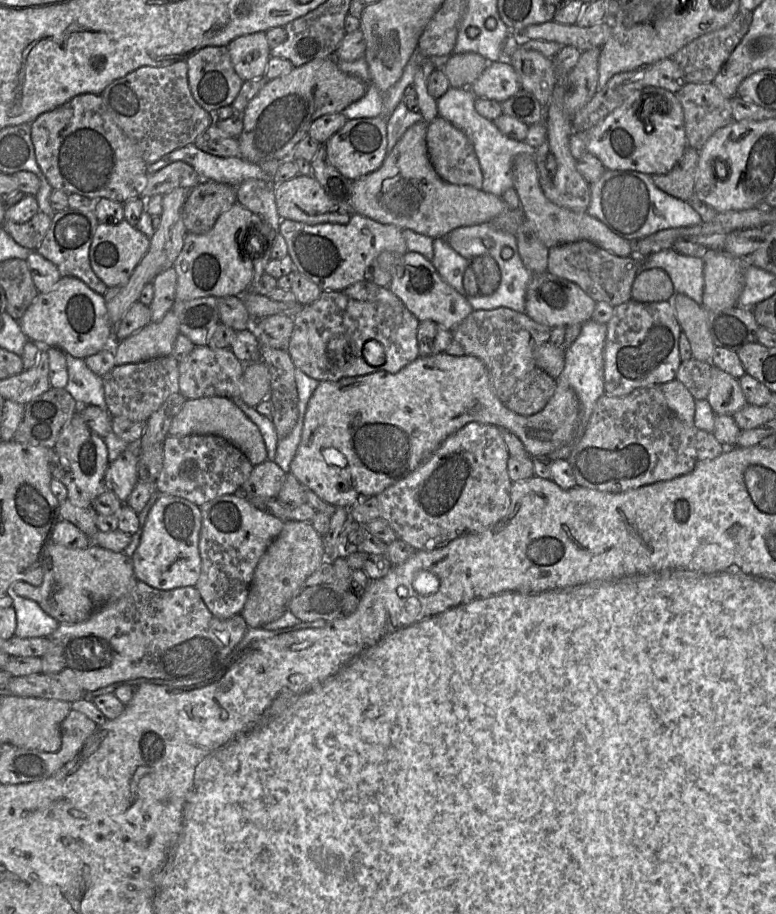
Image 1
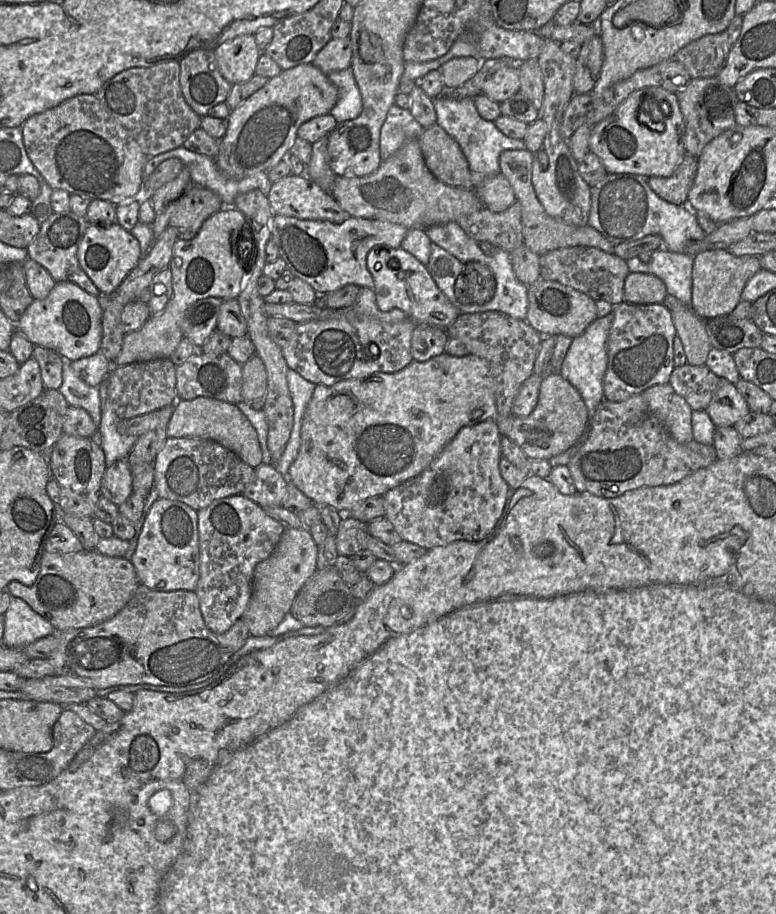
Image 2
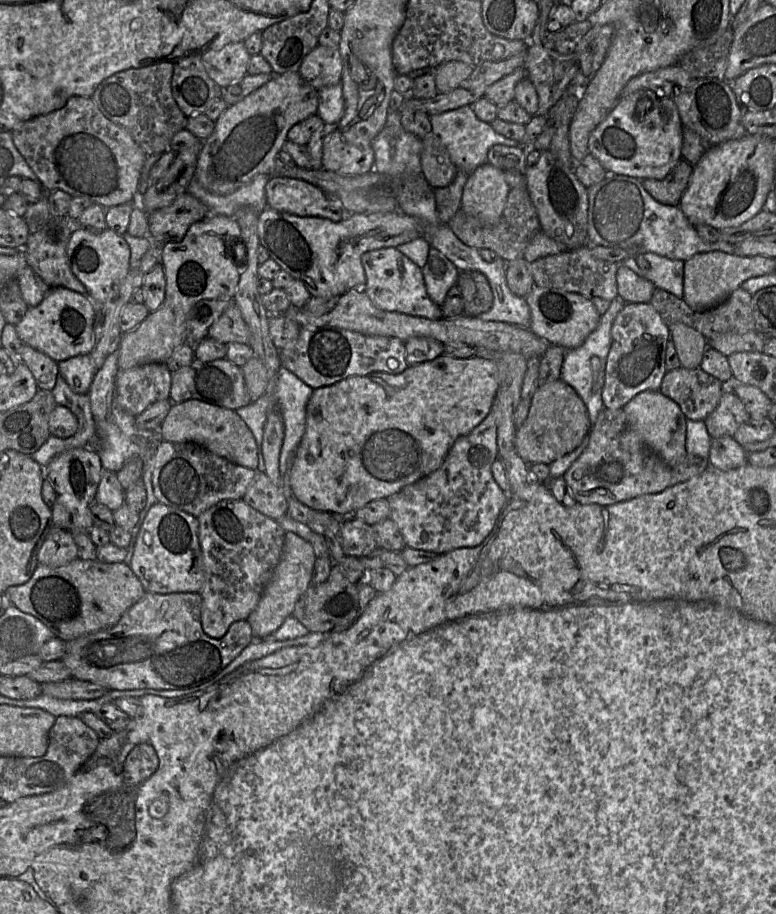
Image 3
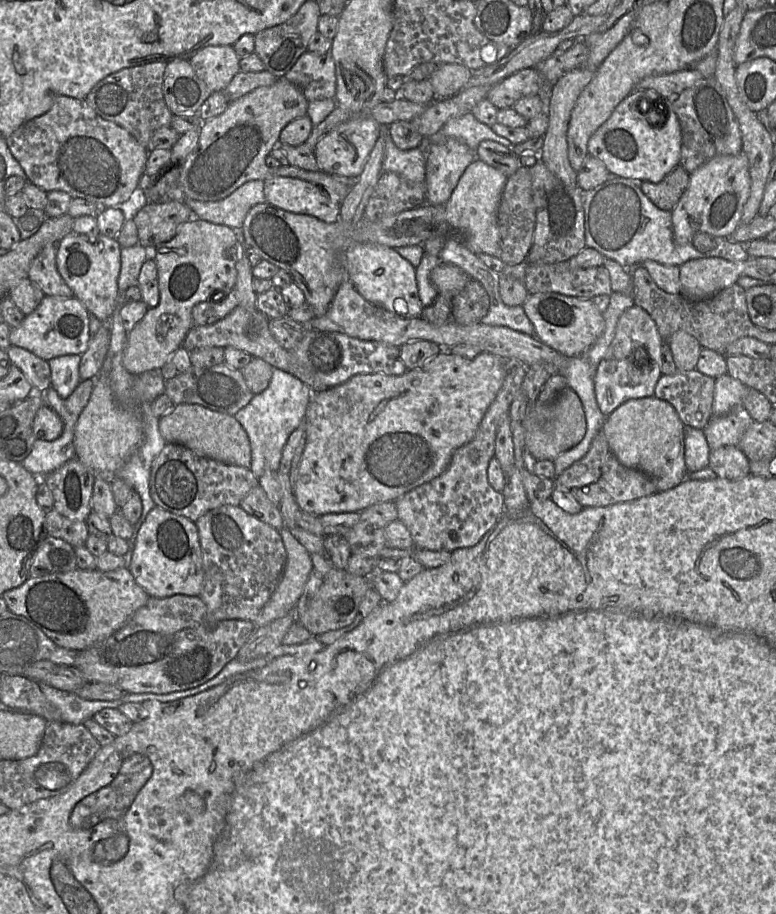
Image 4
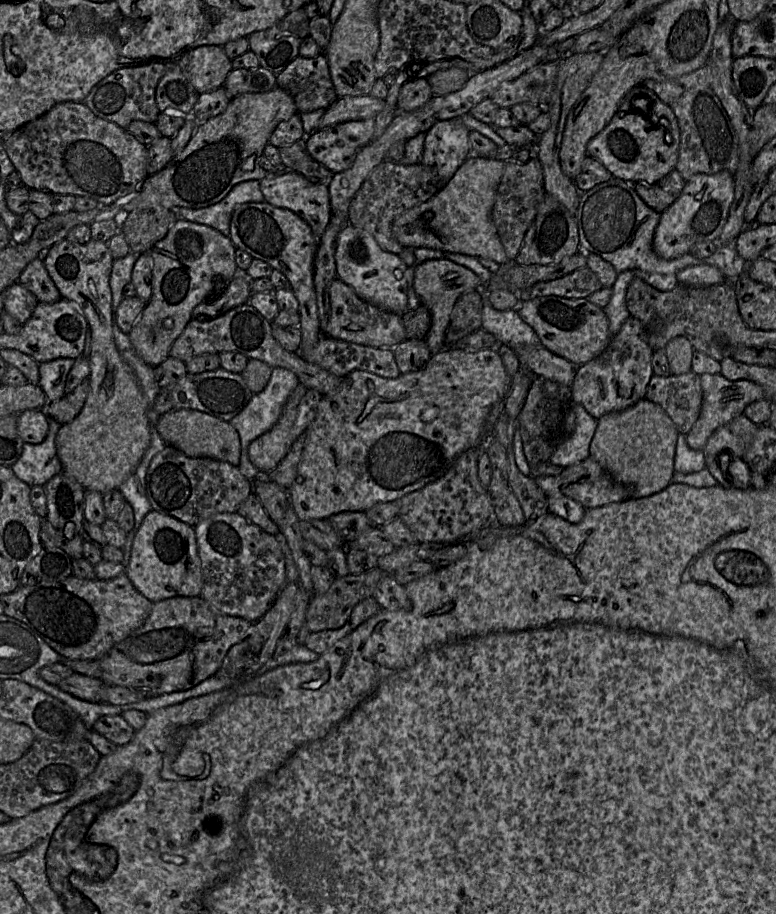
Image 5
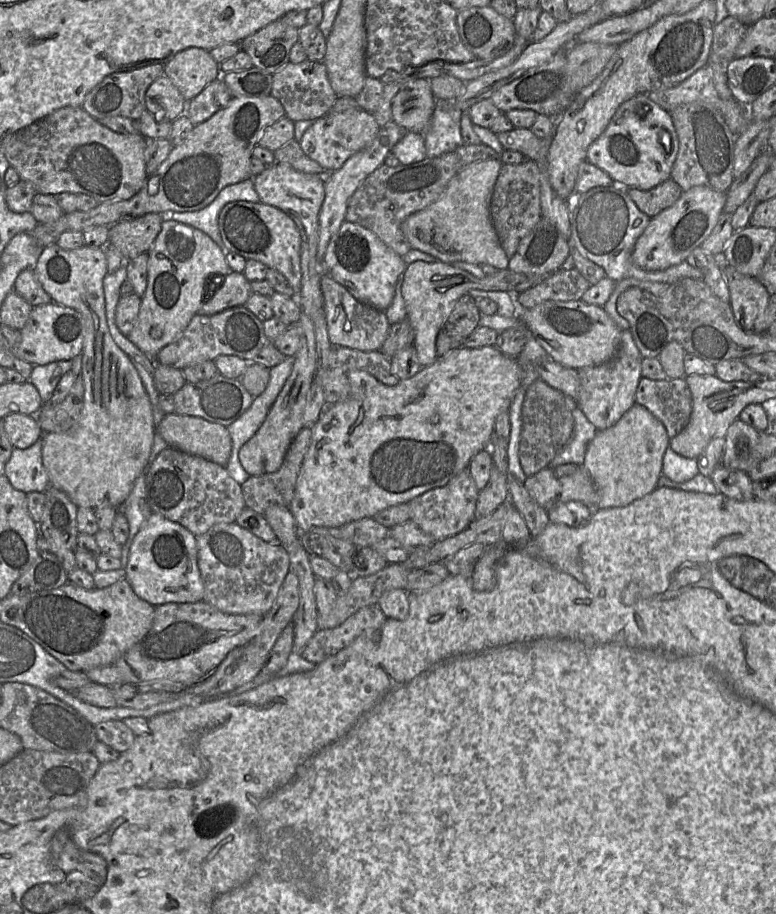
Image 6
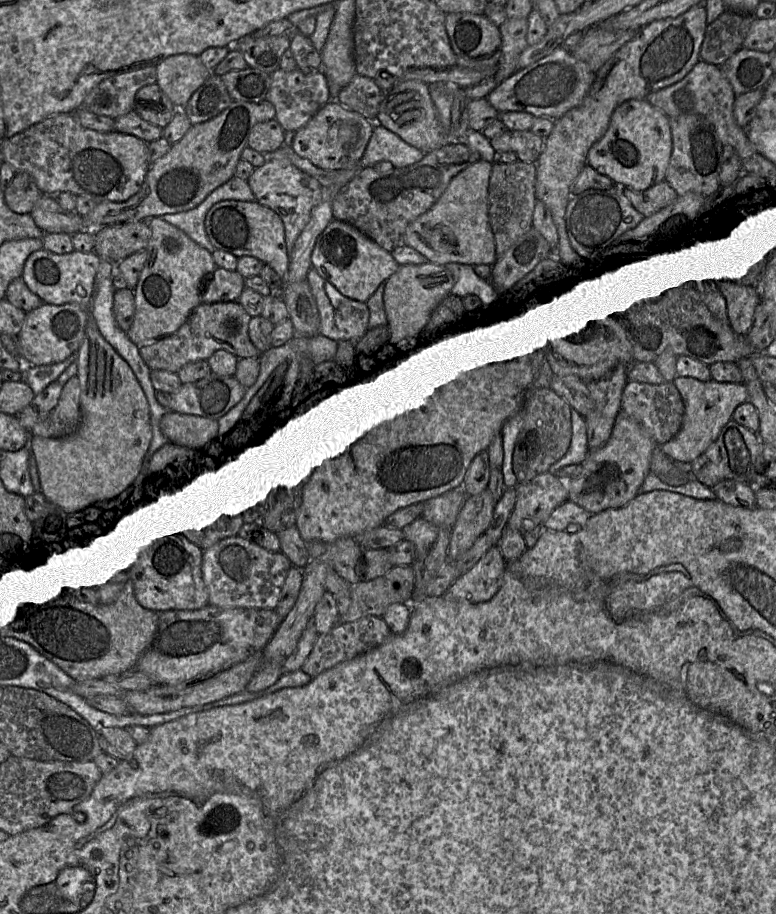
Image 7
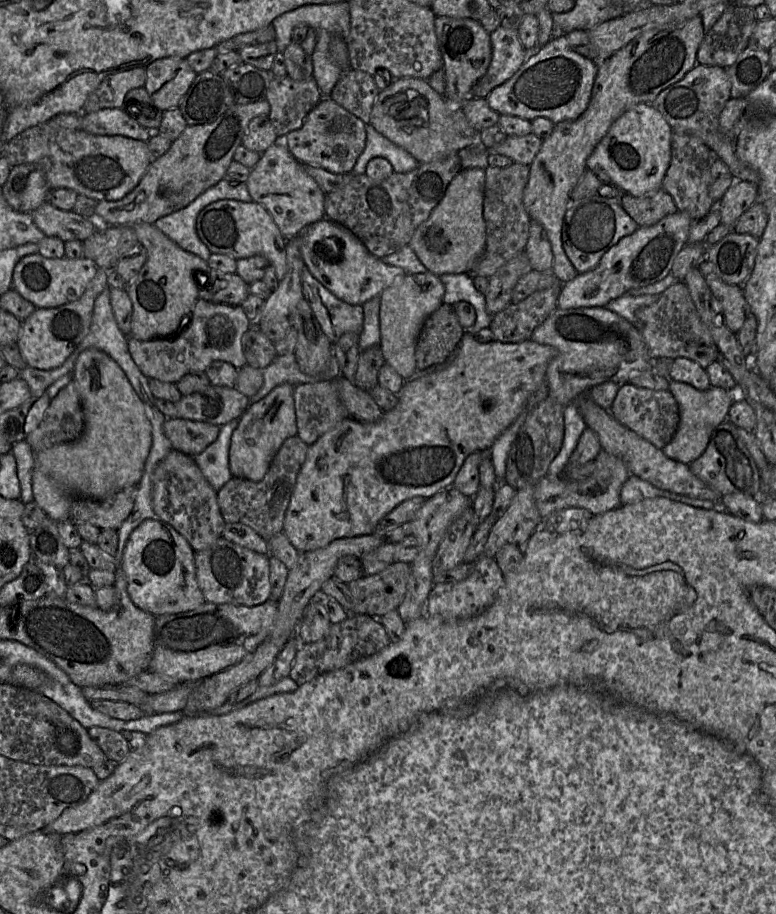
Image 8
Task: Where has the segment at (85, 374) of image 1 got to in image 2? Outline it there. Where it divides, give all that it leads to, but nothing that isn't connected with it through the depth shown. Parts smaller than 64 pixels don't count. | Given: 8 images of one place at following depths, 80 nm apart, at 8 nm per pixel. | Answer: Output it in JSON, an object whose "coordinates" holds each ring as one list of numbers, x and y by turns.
{"coordinates":[[63,359,62,384,58,391,70,406,86,410,99,427,101,418,99,386,90,386,81,380,72,369,71,362]]}

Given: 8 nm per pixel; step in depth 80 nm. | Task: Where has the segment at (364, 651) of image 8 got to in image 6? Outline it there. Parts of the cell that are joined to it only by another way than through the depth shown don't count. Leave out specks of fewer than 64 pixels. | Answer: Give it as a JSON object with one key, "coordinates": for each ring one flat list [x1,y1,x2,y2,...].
{"coordinates":[[378,604,362,607,339,626,318,629,307,643,302,657,319,664,349,646,368,629,379,628,387,617]]}

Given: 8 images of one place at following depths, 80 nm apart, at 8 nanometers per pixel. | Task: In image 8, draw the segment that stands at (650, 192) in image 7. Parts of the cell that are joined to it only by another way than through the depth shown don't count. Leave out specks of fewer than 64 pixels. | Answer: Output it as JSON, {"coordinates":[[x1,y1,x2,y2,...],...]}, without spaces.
{"coordinates":[[662,188,640,197,622,193,620,203,639,227,652,226,678,211,672,196]]}

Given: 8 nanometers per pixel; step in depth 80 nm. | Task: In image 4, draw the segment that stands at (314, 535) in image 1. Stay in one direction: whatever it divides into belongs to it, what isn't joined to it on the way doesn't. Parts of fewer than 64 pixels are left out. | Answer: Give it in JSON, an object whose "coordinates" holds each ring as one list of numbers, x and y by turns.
{"coordinates":[[283,528,280,534,286,550,284,571,273,594,253,622,256,628,295,613,296,604,313,569,311,554,290,530]]}

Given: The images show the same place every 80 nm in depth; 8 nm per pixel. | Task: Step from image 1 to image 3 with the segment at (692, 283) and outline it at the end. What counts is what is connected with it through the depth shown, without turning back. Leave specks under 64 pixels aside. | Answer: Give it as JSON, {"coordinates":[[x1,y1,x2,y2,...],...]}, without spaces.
{"coordinates":[[652,252,644,253,650,269,643,271,636,257,626,259,623,264,637,275,650,280,656,288,665,290,679,299,683,299,684,266,682,260,673,260]]}

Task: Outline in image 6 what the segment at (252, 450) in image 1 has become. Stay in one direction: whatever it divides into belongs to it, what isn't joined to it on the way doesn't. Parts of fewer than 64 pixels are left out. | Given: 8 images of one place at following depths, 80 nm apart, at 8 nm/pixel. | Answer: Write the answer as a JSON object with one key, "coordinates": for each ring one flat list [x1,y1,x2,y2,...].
{"coordinates":[[172,412,165,415,157,432,168,446,188,454,203,457,222,466,226,466,230,459,232,439,227,426]]}

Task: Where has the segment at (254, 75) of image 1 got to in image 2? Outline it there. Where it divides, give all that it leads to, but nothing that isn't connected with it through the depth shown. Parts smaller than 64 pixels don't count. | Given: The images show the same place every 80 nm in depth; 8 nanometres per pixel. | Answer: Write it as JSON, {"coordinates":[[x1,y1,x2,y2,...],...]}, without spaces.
{"coordinates":[[242,35,213,50,219,72,231,84,246,82,255,75,261,55,254,35]]}

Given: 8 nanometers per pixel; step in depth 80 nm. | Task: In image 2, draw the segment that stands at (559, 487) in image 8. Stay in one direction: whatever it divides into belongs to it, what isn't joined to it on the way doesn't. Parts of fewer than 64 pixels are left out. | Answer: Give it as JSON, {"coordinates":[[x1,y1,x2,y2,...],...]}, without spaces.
{"coordinates":[[669,383,654,385,641,393,650,415,661,423,680,443,693,440,692,409]]}

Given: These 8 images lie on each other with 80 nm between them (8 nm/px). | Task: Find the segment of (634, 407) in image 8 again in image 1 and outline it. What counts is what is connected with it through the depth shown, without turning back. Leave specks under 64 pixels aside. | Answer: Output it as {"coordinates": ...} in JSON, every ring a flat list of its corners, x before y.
{"coordinates":[[694,358,682,361,675,379,680,381,695,400,707,399,711,387,712,364]]}

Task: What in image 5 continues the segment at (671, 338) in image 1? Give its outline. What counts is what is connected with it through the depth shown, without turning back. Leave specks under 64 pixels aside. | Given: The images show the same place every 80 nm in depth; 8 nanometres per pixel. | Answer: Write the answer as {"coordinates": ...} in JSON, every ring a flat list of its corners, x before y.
{"coordinates":[[629,316,599,357,578,366,571,386,573,403,582,405,591,416,599,420,610,412,624,410,644,399,654,375,653,354,652,348,642,339,641,322]]}

